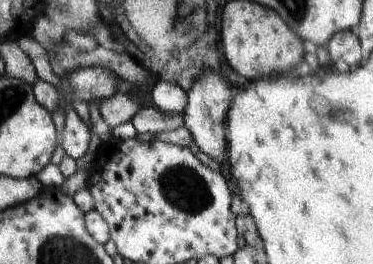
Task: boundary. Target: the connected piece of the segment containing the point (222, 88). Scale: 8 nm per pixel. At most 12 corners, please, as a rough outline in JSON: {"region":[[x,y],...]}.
{"region":[[207,70],[187,91],[184,127],[222,165],[234,91]]}

